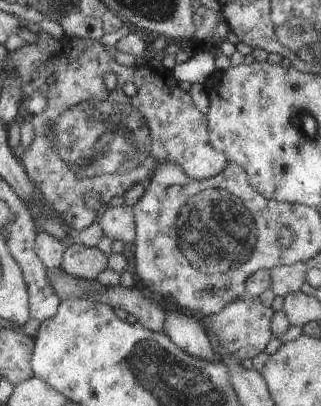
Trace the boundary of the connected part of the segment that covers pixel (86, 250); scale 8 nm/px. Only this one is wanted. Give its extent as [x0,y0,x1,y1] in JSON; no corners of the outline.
[62,245,108,279]

